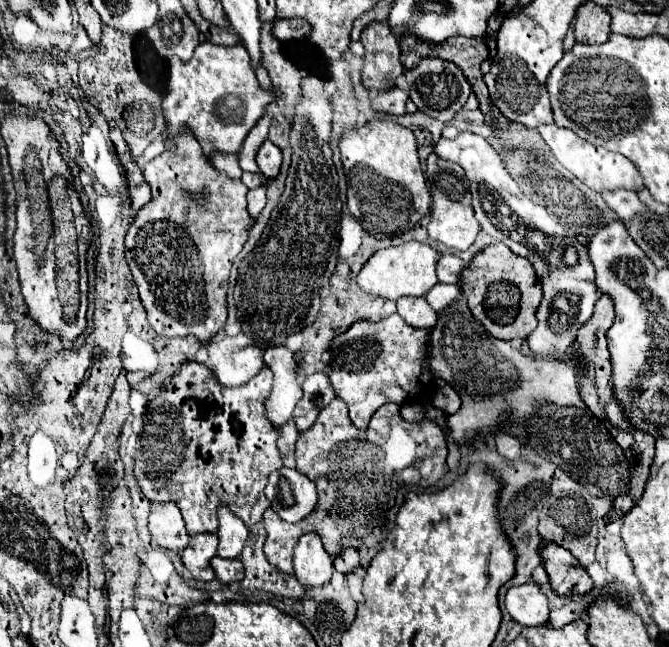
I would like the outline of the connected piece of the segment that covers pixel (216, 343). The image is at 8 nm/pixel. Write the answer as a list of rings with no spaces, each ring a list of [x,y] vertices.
[[[245,336],[213,338],[209,342],[207,366],[213,370],[217,380],[225,386],[241,386],[251,380],[263,366],[263,350]]]

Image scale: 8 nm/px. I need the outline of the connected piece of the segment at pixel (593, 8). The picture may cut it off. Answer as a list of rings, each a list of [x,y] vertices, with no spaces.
[[[583,4],[575,16],[575,38],[585,44],[603,44],[611,34],[611,14],[605,6]]]

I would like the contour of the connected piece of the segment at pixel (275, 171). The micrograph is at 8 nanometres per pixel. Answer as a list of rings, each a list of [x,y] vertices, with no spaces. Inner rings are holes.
[[[265,140],[257,152],[257,164],[267,178],[275,180],[281,170],[281,150],[273,142]]]

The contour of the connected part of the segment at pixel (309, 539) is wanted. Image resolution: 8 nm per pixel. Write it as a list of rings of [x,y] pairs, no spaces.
[[[309,532],[299,538],[293,550],[293,568],[303,586],[323,586],[331,580],[333,558],[323,548],[319,534]]]

